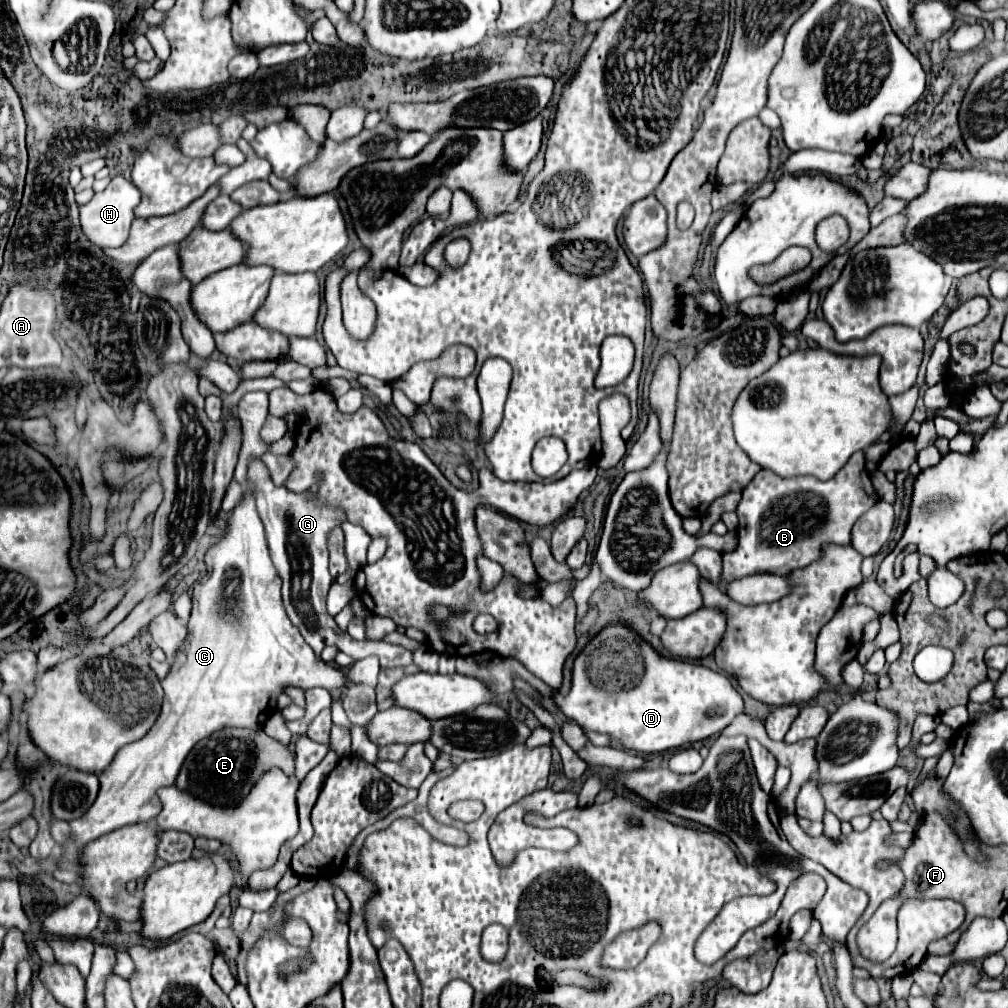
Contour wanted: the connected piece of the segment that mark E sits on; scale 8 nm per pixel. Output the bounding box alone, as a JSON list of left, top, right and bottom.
[176,728,296,808]

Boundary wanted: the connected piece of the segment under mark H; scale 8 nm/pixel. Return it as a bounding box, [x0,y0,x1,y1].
[80,176,142,248]

